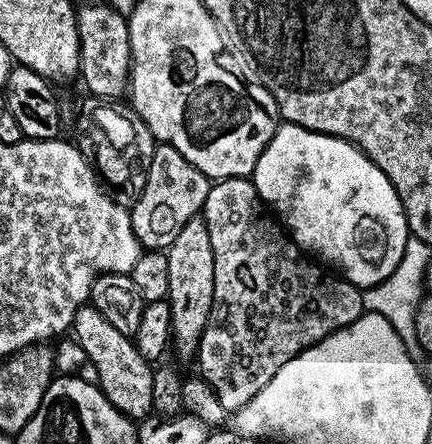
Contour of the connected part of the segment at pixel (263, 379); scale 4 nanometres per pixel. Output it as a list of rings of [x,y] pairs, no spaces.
[[[249,178],[217,180],[211,186],[206,198],[204,218],[208,225],[208,237],[212,237],[214,308],[198,346],[196,364],[198,363],[199,369],[202,370],[199,371],[201,378],[206,379],[212,385],[212,389],[216,389],[216,397],[220,397],[220,405],[224,405],[227,413],[233,413],[240,410],[244,405],[248,405],[248,401],[252,401],[252,397],[256,397],[256,393],[260,393],[260,389],[264,389],[264,385],[268,385],[268,381],[272,381],[272,377],[276,377],[276,369],[280,369],[280,365],[284,365],[292,357],[296,357],[302,351],[307,351],[307,349],[312,345],[316,345],[324,337],[328,337],[332,333],[352,325],[352,321],[360,318],[364,313],[362,291],[359,284],[350,283],[345,277],[323,269],[313,258],[307,257],[302,248],[284,230],[281,222],[268,210]]]

